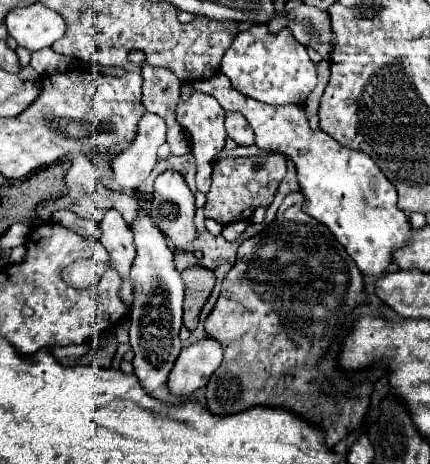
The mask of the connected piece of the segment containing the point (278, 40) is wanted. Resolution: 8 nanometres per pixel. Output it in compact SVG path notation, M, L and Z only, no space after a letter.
M265 23L251 25L247 31L239 33L231 43L231 49L223 55L221 73L225 73L231 85L257 101L269 105L303 105L307 95L315 89L317 73L315 63L309 59L305 47L295 41L289 29L281 29L279 33L271 33Z

